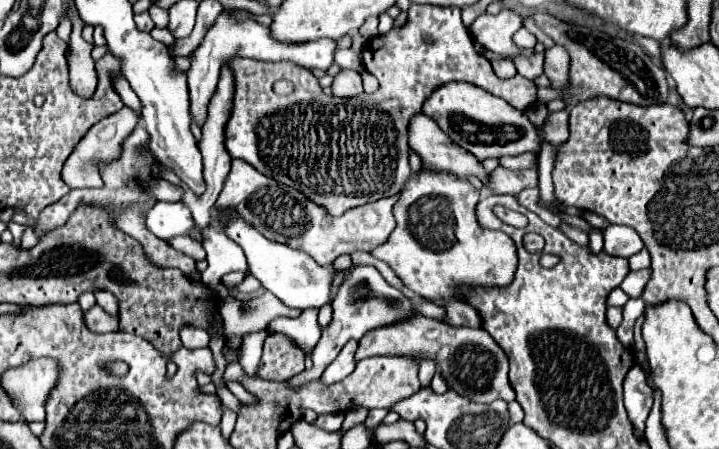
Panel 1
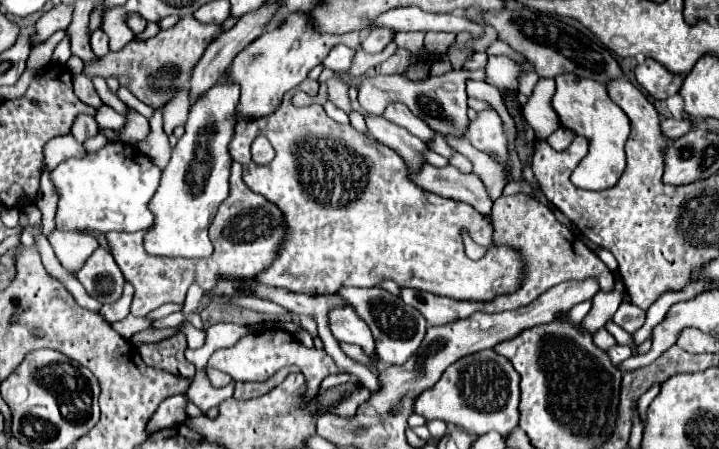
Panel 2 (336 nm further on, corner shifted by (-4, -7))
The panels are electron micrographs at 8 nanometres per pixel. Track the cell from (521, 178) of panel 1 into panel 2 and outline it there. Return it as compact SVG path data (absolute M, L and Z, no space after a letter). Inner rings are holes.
M424 165L424 169L418 175L412 171L408 171L408 175L412 181L416 181L426 191L432 191L440 197L468 203L482 215L490 213L492 199L486 191L484 183L480 181L480 177L474 173L462 173L452 165L448 165L444 169Z

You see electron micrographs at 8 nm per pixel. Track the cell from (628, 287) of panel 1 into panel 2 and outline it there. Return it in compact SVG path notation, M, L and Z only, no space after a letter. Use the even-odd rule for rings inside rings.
M630 301L620 303L620 307L618 307L616 315L614 315L614 321L616 321L622 329L626 329L628 333L638 331L638 329L644 325L644 319L646 319L646 313L644 313L642 309L638 309L638 307L636 307L634 303L630 303Z

